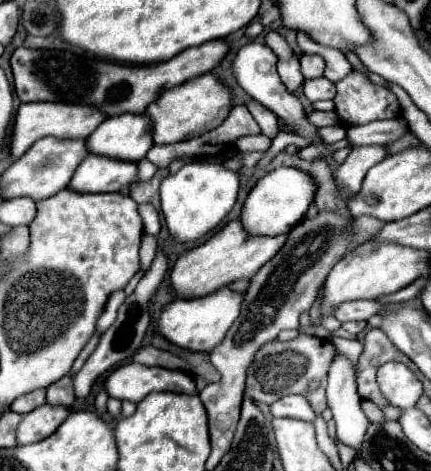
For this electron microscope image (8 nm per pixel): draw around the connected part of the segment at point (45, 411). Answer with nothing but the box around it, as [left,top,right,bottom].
[17,404,73,444]

